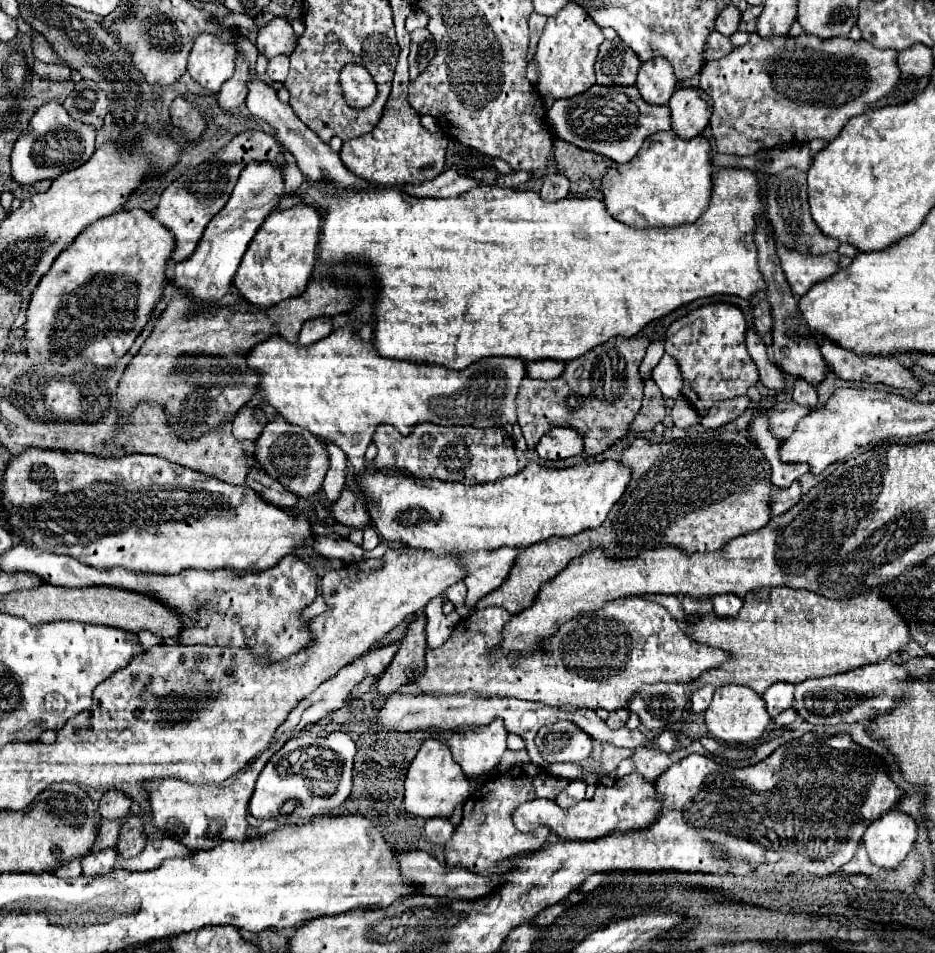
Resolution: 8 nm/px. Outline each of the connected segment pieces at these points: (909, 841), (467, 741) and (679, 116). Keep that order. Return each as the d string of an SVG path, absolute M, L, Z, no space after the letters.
M890 810L874 820L864 832L864 846L876 866L898 866L916 842L918 822L900 810Z
M496 718L486 726L454 732L448 740L448 746L466 776L478 778L496 770L502 754L508 750L506 738L508 730L502 718Z
M678 88L668 106L672 112L672 130L684 140L700 136L710 122L712 108L704 100L704 92L700 88Z

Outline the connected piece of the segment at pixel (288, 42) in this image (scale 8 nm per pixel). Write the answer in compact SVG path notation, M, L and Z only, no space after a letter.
M274 18L272 22L268 22L266 26L262 26L258 30L256 48L260 50L262 56L266 56L270 60L278 54L292 54L296 40L298 38L296 38L290 22L286 22L284 18Z

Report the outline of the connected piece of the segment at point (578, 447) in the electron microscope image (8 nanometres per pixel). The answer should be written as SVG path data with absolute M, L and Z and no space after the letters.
M552 428L548 430L548 434L542 436L542 440L536 446L536 452L540 454L540 458L546 460L560 460L560 458L570 458L570 456L578 456L584 450L584 438L580 438L580 434L576 434L576 430L572 428Z

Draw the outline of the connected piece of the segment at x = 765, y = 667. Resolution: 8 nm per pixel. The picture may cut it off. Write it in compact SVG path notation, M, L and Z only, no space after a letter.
M790 588L756 590L744 598L744 606L736 618L718 618L718 616L698 618L690 636L700 644L718 646L734 656L734 660L718 666L716 670L702 674L692 684L692 690L704 684L712 684L712 686L744 684L758 694L762 694L766 688L770 688L776 682L798 684L808 678L834 676L834 674L856 670L866 664L882 662L888 656L902 652L910 642L910 630L904 616L900 614L898 606L890 598L884 598L884 594L880 594L880 590L862 594L850 600L842 600L842 602L830 600L826 596L820 596L808 590L790 590Z

